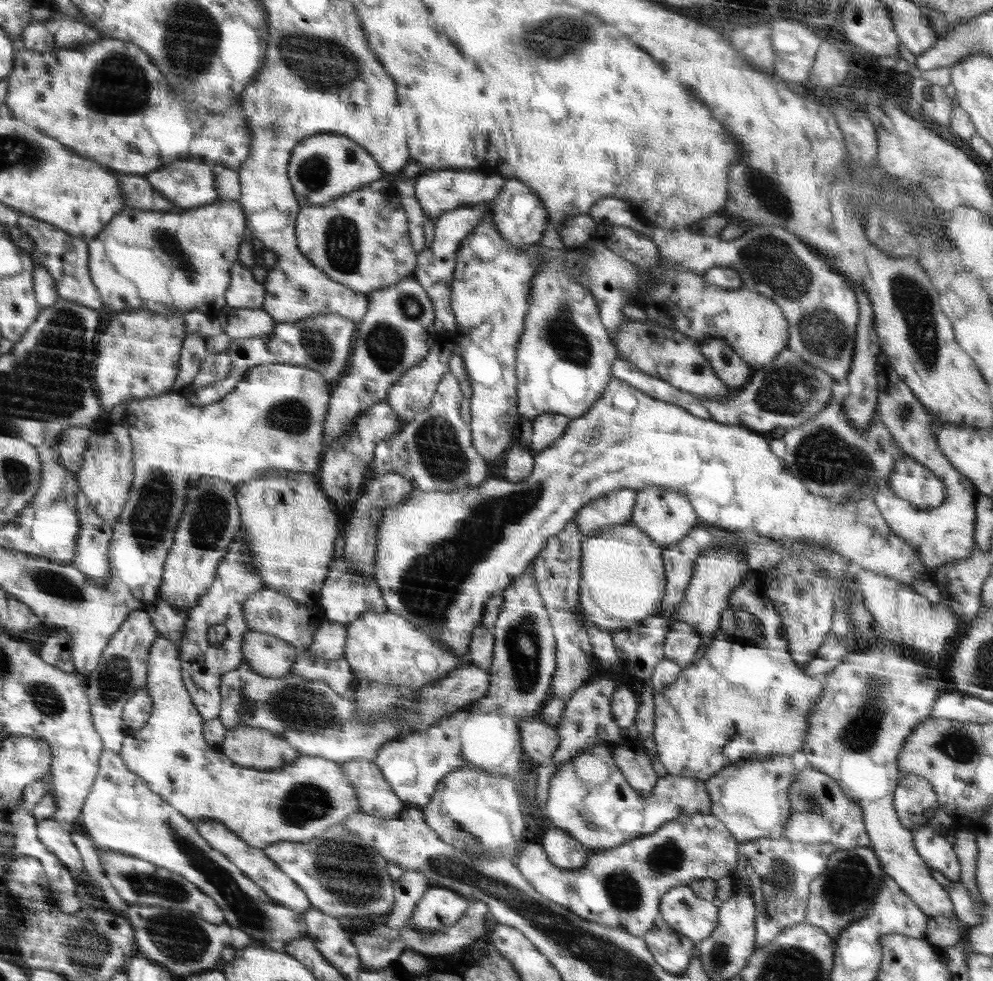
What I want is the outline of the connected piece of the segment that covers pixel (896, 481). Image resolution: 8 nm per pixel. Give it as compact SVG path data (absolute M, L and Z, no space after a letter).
M909 455L895 462L887 484L900 502L914 508L933 509L945 499L944 483L927 466Z

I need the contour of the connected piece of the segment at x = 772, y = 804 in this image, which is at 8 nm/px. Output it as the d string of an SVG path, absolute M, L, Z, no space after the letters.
M774 755L770 759L752 757L746 761L728 765L706 782L708 798L713 804L711 814L726 824L732 836L739 842L762 837L782 838L784 825L788 819L791 819L789 818L791 804L788 802L788 792L792 790L792 784L796 782L798 771L793 764L792 756L788 755Z

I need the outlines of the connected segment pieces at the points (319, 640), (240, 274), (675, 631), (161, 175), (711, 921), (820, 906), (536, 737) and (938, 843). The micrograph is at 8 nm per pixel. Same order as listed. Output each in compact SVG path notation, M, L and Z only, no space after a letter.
M318 621L315 628L314 640L307 650L315 658L325 660L339 660L346 651L346 626L332 621Z
M239 258L231 268L231 285L226 292L227 306L262 309L264 306L264 283L256 282L252 270L241 266Z
M674 621L667 632L663 653L684 668L696 662L695 654L700 647L703 648L703 638L700 638L699 630L688 623Z
M200 158L182 159L147 173L150 186L164 198L186 208L219 202L215 166Z
M686 884L678 886L664 898L660 914L676 932L687 935L696 944L718 928L719 908L712 901L696 896Z
M866 846L838 848L828 859L825 871L811 882L808 913L803 923L820 927L830 936L838 936L848 925L867 915L883 879L884 872L872 849Z
M537 718L520 723L520 738L524 739L524 753L538 764L550 761L560 746L560 732Z
M915 826L911 833L919 855L931 870L942 872L951 882L961 882L960 864L947 837L928 826Z

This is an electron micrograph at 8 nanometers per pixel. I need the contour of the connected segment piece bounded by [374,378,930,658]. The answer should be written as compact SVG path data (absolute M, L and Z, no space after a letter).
M612 378L604 391L599 400L588 409L586 414L580 418L571 419L568 423L568 428L557 441L554 441L549 447L533 452L535 459L534 471L530 477L525 478L523 481L510 483L506 478L491 478L475 489L457 490L451 493L440 491L428 492L414 488L404 502L383 508L380 526L377 528L376 535L378 554L375 556L374 579L383 593L388 611L402 616L410 624L416 626L419 631L424 631L429 637L435 638L445 649L464 658L470 650L472 633L478 628L480 618L483 618L483 614L480 614L480 606L488 600L488 594L496 592L496 590L508 588L512 581L518 578L520 573L529 570L535 558L547 545L548 540L554 537L555 534L562 533L567 528L568 521L574 519L583 506L588 505L591 501L595 501L606 493L612 493L613 490L628 487L637 491L649 486L661 486L680 491L689 498L691 505L696 510L696 514L698 514L700 524L714 525L720 529L759 538L784 539L787 537L790 540L827 542L835 550L835 554L842 556L850 565L858 565L864 570L889 576L889 578L898 580L902 584L913 584L919 574L926 573L926 575L930 575L929 571L923 567L915 550L903 538L900 538L891 529L891 526L888 526L887 522L884 522L882 511L872 497L865 495L859 499L848 499L838 503L835 499L829 497L816 496L816 494L809 490L808 485L791 473L783 458L779 458L776 453L772 452L770 438L767 436L757 431L752 431L747 427L742 428L742 425L724 424L706 418L698 418L691 411L684 410L681 406L676 406L676 403L652 398L652 395L632 388L630 384L622 382L620 378Z

